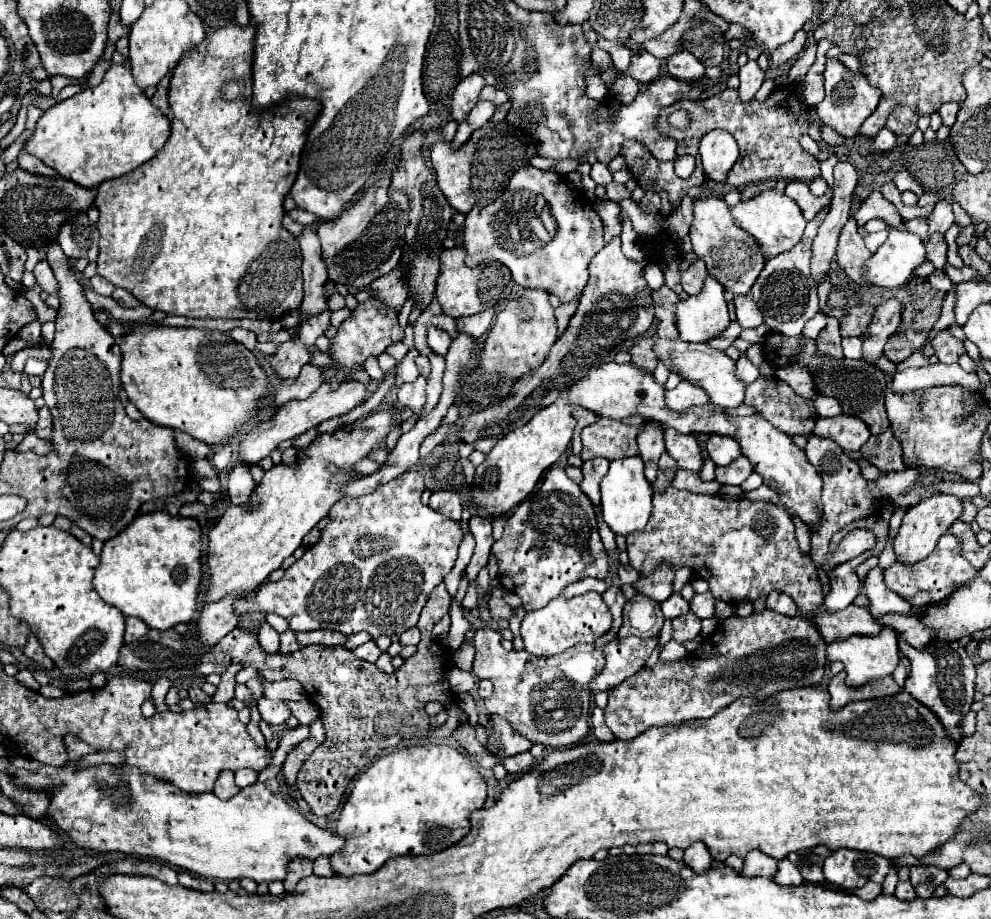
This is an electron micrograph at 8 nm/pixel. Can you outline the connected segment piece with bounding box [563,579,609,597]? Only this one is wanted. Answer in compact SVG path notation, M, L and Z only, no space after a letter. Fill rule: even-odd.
M583 579L579 583L571 583L563 595L565 597L573 597L575 593L587 593L587 591L597 591L597 593L603 593L609 585L605 581L599 581L599 579Z

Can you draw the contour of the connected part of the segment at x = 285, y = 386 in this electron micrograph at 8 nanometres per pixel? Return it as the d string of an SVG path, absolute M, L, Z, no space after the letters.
M305 365L305 369L301 369L301 375L299 375L299 377L281 381L281 385L275 387L273 397L271 397L271 405L273 405L273 407L281 407L281 405L285 405L285 403L289 403L289 401L305 399L305 397L309 397L313 391L317 391L321 383L323 383L321 367Z

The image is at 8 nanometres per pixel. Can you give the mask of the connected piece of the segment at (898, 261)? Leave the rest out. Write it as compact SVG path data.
M891 229L887 241L865 263L863 279L875 287L895 289L913 275L913 267L921 265L925 257L927 251L919 235Z

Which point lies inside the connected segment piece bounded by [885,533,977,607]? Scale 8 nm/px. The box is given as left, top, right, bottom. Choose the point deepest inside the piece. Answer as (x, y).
(930, 580)

